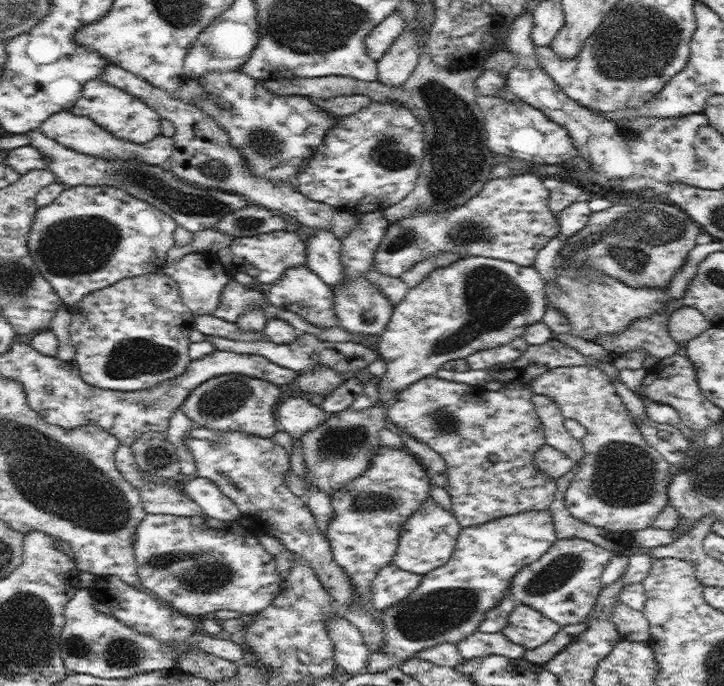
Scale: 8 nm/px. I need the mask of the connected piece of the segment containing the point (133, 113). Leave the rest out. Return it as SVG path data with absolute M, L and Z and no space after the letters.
M101 79L90 80L82 86L82 94L71 106L70 111L76 116L87 116L96 124L111 132L118 139L128 140L136 144L146 144L162 135L161 116L148 104L124 92Z

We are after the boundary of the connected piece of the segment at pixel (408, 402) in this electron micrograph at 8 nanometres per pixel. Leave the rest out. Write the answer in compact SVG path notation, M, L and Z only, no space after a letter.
M428 375L397 393L389 405L387 416L401 432L427 444L444 459L448 482L445 489L452 501L452 514L461 528L525 511L546 511L555 500L559 480L543 473L535 463L535 454L546 444L546 439L532 395L533 392L521 384L492 391L482 385L473 386Z

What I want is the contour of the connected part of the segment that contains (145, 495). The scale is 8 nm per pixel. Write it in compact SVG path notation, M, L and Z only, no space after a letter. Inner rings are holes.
M120 444L115 463L122 476L138 489L146 513L172 516L204 516L202 507L194 503L182 489L158 482L139 469L128 444Z

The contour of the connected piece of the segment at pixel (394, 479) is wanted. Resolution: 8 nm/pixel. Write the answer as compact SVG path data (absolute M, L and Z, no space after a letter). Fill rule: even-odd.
M380 445L370 468L330 495L332 521L326 538L334 562L348 573L357 592L355 604L342 610L342 613L350 624L360 630L370 653L376 652L385 644L383 626L376 623L375 608L371 601L372 581L381 568L392 563L402 524L416 510L420 510L426 500L432 500L429 495L431 485L425 466L422 466L419 457L413 452Z

